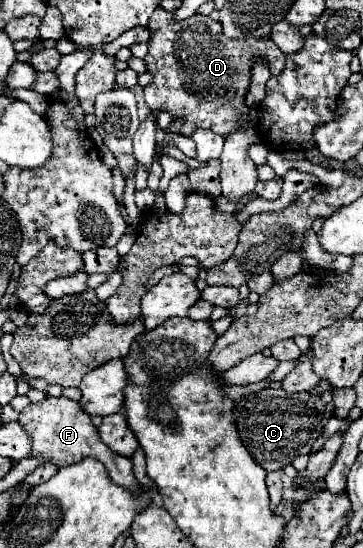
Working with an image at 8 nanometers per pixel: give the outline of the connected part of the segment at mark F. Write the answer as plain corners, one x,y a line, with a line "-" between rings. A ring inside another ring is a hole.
46,396
42,402
36,402
36,404
30,402
20,412
18,422
26,430
26,434
32,438
32,450
30,450
32,458
40,458
44,462
56,464
58,468
70,466
74,462
80,462
82,458
88,458
88,456
90,458
98,458
106,466
110,478
116,484
120,484
120,486
124,486
124,488
128,488
132,492
136,492
140,488
138,482
136,482
136,478
134,478
134,472
132,472
132,460
126,458
126,456
120,456
120,454
112,452
100,440
98,430
92,424
90,416
86,412
82,412
82,408
74,400
64,398
64,396
58,396
58,398

